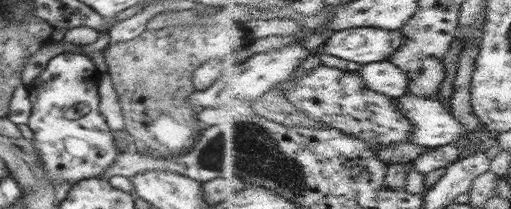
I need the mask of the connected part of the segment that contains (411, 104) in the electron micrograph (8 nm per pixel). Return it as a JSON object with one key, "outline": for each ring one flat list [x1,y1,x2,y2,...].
{"outline":[[410,93,397,98,399,107,415,124,410,142,432,149,464,139,465,124,455,115,453,98,435,94,421,97]]}

